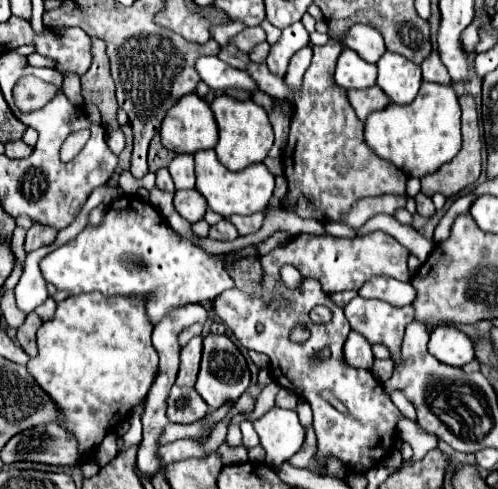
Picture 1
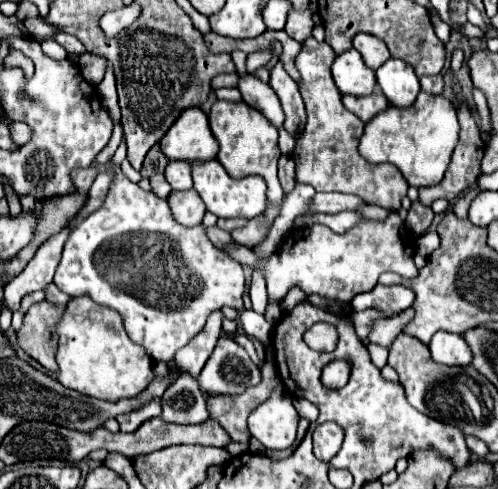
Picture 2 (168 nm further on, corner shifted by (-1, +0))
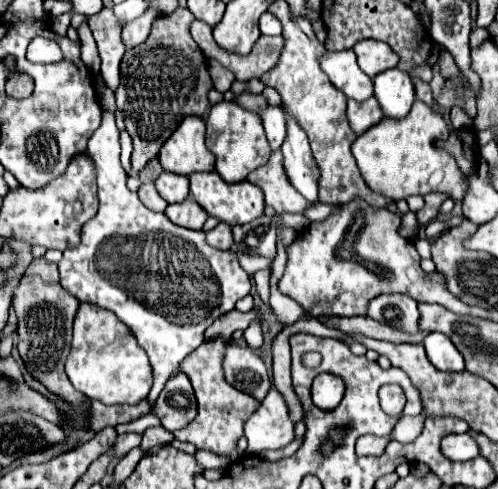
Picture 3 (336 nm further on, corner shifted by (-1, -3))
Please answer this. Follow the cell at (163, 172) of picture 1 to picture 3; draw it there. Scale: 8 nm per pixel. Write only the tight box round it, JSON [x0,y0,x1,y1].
[138,183,168,211]

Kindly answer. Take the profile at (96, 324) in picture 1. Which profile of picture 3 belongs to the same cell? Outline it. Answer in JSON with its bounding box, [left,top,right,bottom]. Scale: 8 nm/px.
[66,303,152,405]

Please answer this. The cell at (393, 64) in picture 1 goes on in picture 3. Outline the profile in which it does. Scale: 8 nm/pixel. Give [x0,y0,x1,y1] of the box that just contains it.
[374,67,416,117]

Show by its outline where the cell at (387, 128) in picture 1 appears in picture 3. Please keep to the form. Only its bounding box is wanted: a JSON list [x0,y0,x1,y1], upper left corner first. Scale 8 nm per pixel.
[352,101,468,201]

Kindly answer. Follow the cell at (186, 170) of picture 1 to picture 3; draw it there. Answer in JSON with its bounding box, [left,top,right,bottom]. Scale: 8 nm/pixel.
[156,171,190,203]

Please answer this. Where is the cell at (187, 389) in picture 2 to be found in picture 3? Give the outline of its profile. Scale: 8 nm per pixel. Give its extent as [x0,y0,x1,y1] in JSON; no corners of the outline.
[152,373,198,433]

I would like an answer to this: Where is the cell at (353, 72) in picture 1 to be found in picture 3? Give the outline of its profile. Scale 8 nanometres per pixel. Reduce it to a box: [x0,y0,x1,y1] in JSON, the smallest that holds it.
[320,51,374,101]

